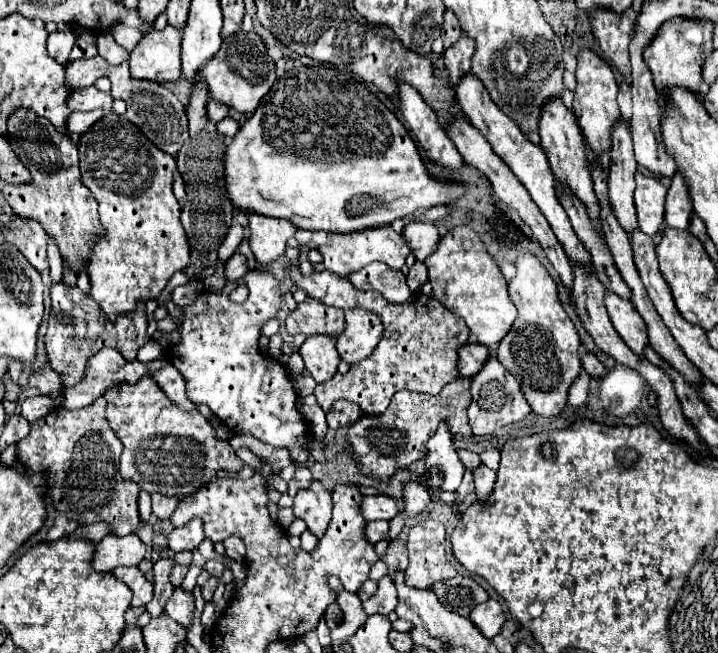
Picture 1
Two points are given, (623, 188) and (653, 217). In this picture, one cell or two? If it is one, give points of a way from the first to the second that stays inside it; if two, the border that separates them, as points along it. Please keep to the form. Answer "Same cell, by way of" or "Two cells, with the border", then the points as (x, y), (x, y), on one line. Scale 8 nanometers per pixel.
Two cells, with the border (637, 172), (635, 175), (636, 189), (634, 192), (634, 202), (638, 219), (638, 230)

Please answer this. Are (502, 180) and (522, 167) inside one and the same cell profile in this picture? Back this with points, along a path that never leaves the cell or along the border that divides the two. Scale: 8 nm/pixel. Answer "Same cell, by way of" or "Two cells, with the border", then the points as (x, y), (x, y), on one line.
Two cells, with the border (489, 142), (492, 150), (511, 169), (512, 174), (519, 178), (523, 187), (531, 195), (532, 202), (536, 203), (536, 206)

